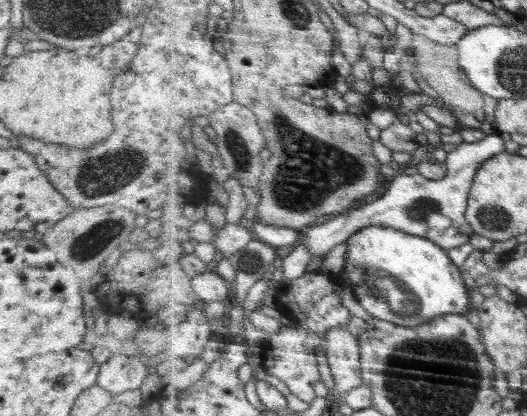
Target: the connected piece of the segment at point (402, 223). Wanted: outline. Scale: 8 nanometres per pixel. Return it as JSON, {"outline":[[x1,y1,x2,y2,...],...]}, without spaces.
{"outline":[[491,131,483,141,463,142,453,153,447,156,448,176,444,180,432,180,423,174,401,175,391,181,388,190,377,201,363,204,334,220,309,228,304,233,313,258,328,256,337,246,348,242,353,235,363,231,365,226,389,226,405,233,428,238,449,251,470,243,477,234,467,220,470,193,481,166,492,160,497,154,505,152,507,135]]}

